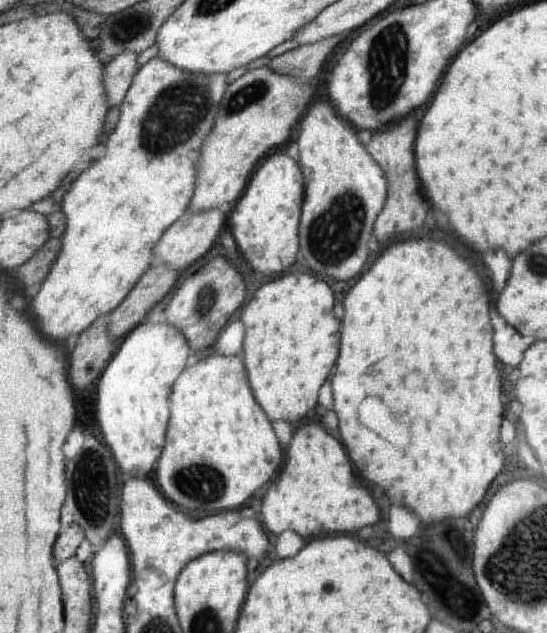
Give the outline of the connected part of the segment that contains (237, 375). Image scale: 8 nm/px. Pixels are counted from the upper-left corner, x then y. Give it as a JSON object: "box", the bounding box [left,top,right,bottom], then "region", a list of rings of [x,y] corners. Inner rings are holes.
{"box":[155,355,283,515],"region":[[[211,355],[184,369],[172,385],[167,441],[157,461],[155,477],[167,499],[185,509],[201,509],[197,515],[207,514],[207,511],[211,513],[215,509],[233,510],[243,505],[251,499],[255,489],[274,478],[283,459],[281,445],[275,439],[271,421],[253,397],[242,359],[242,355]]]}

